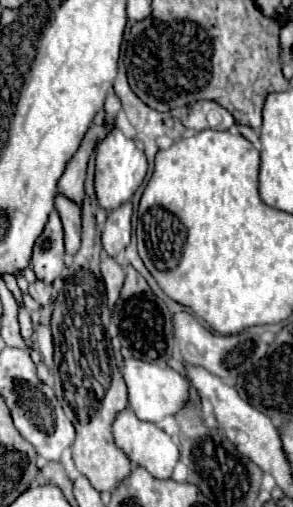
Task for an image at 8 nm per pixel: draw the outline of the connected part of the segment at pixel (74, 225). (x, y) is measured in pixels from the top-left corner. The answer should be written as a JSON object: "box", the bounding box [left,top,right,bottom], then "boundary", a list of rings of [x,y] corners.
{"box":[55,194,81,254],"boundary":[[[63,194],[55,196],[55,208],[65,228],[65,250],[75,254],[81,242],[81,206]]]}

